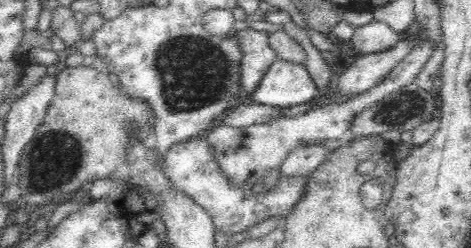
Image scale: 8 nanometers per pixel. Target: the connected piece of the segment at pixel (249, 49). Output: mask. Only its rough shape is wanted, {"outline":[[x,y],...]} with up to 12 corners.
{"outline":[[239,30],[244,99],[277,60],[268,32]]}

